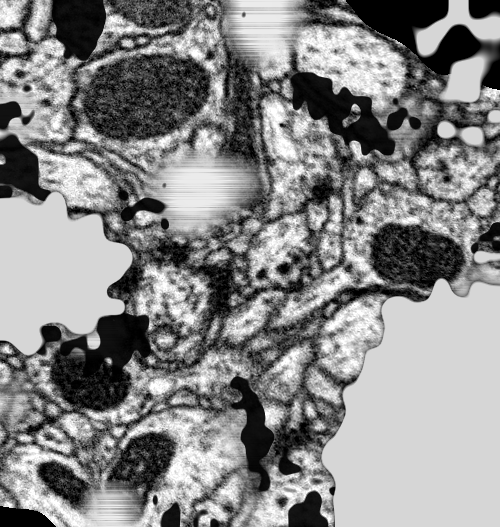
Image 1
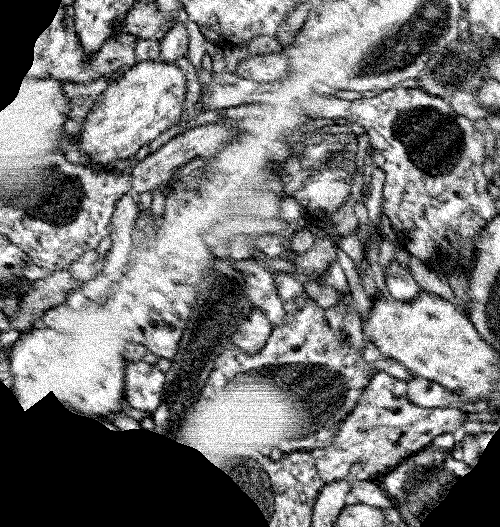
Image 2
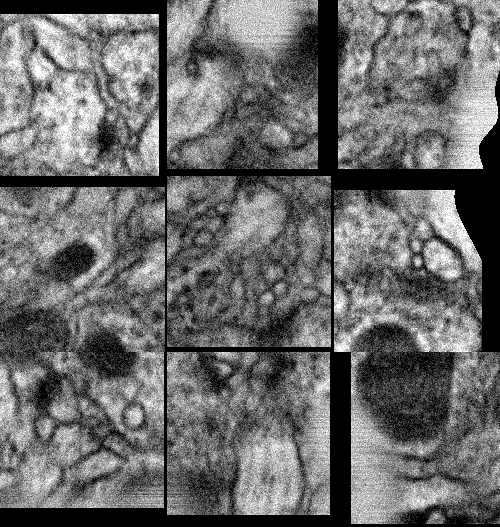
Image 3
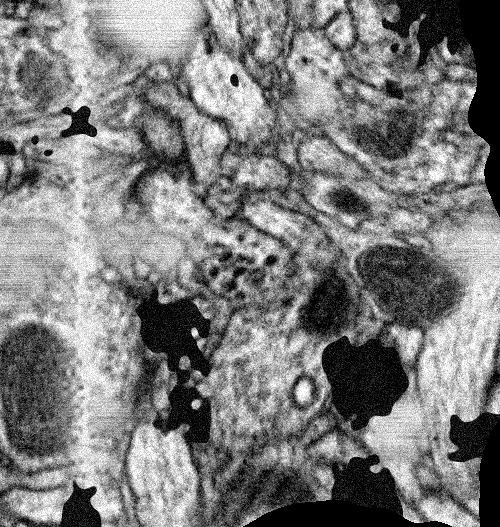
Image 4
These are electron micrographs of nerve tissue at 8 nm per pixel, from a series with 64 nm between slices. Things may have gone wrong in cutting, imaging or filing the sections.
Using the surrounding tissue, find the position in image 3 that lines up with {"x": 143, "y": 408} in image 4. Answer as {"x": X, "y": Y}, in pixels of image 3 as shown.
{"x": 283, "y": 422}

